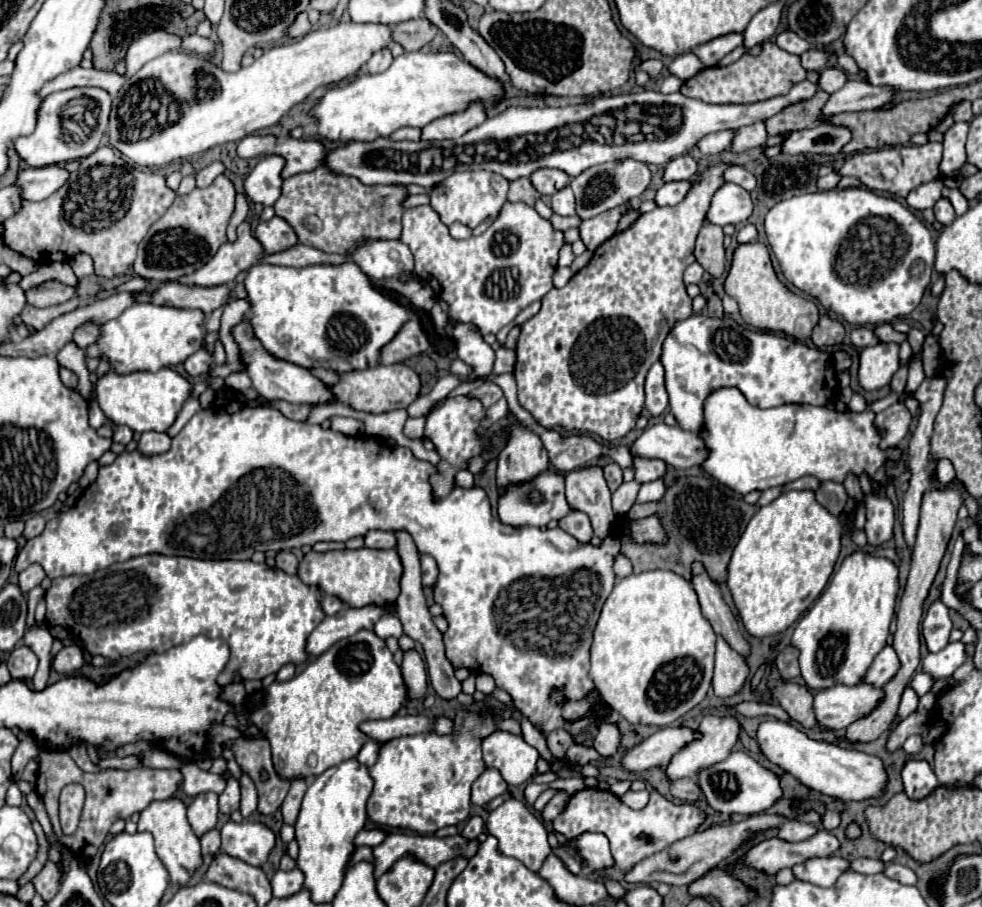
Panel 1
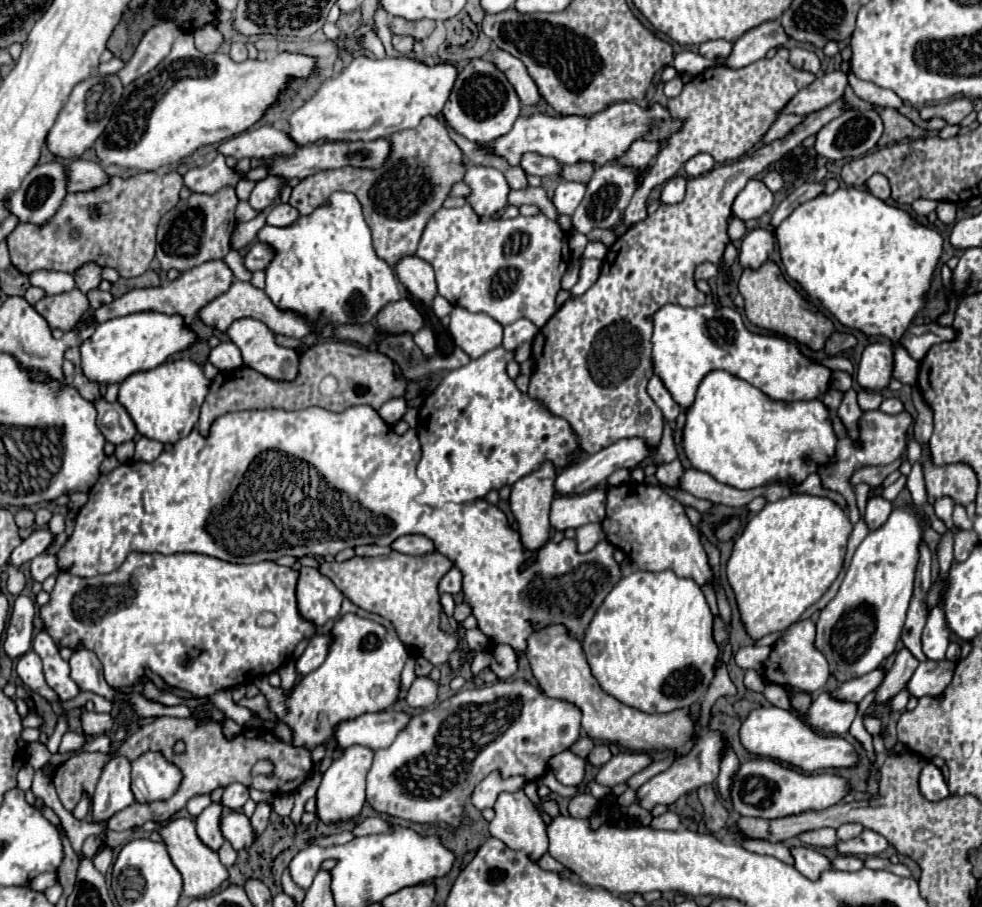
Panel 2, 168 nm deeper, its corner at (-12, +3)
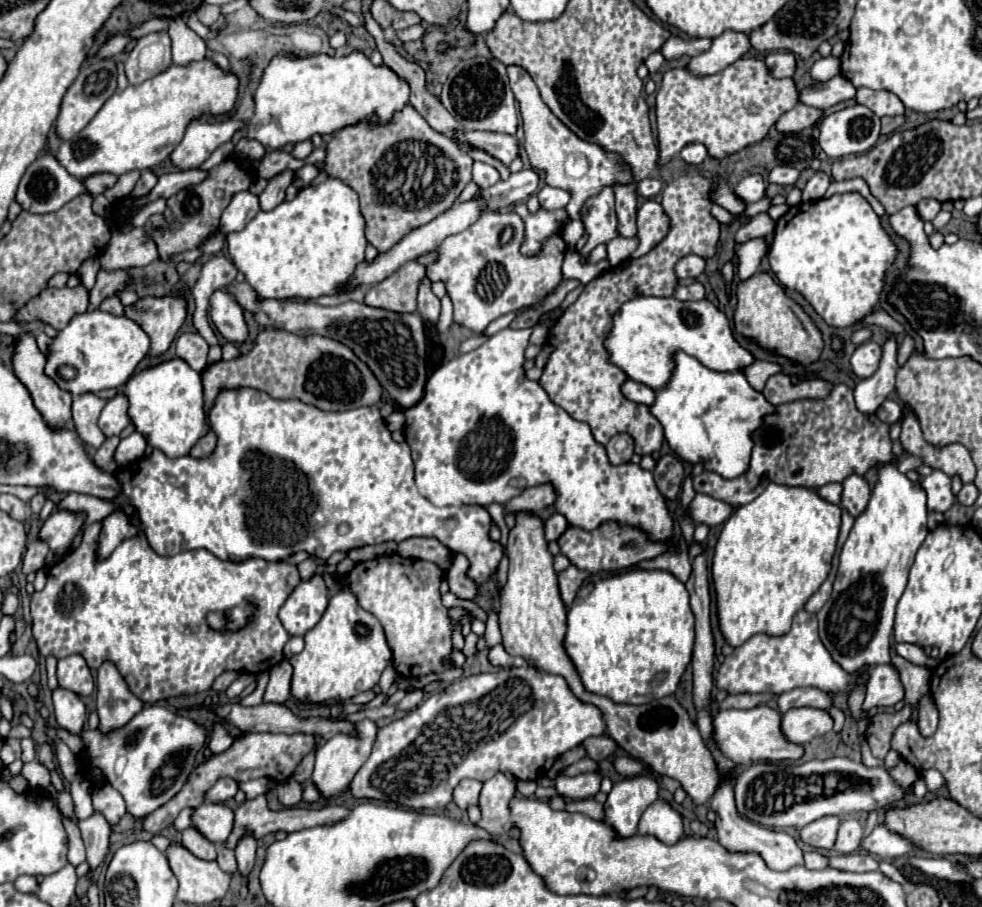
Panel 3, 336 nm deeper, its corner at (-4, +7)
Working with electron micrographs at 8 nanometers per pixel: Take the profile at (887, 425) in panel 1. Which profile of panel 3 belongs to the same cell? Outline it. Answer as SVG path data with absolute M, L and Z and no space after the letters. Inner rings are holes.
M835 384L831 392L825 398L813 400L813 398L803 398L787 404L779 404L775 412L763 416L761 426L751 434L753 440L753 452L751 452L751 464L749 470L737 478L721 478L717 472L703 470L693 478L693 488L695 492L719 498L731 506L743 506L755 500L769 482L777 484L787 484L787 486L803 486L803 488L821 488L831 482L843 482L847 474L865 474L871 466L879 466L883 462L893 462L899 460L893 450L891 450L891 438L889 438L889 424L881 422L875 414L859 414L855 410L853 402L853 390L847 384Z

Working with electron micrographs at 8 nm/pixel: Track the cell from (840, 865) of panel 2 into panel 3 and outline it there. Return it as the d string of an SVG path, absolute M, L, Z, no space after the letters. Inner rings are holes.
M805 852L803 854L803 866L809 870L821 870L827 866L827 858L819 852Z

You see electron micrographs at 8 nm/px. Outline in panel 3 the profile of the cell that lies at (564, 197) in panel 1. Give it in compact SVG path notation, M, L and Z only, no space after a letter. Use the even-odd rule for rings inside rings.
M543 186L539 192L537 192L537 198L539 198L539 204L547 210L557 210L557 208L565 208L567 202L571 200L571 194L567 190L561 190L561 188L553 188L553 186Z

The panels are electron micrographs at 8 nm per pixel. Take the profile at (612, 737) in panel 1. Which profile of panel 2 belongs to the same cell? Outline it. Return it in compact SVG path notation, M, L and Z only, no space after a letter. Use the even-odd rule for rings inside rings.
M599 744L599 746L595 746L591 752L589 752L589 762L593 764L593 766L603 766L603 764L607 764L609 762L609 758L611 758L611 750L609 750L609 746L607 744Z

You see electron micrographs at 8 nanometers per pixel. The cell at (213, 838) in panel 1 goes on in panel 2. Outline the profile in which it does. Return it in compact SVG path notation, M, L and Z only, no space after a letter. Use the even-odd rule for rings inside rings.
M223 842L223 846L219 848L219 858L221 858L221 862L223 864L227 864L227 866L231 866L233 862L235 862L235 858L237 858L237 852L233 850L233 846L229 844L229 842Z

